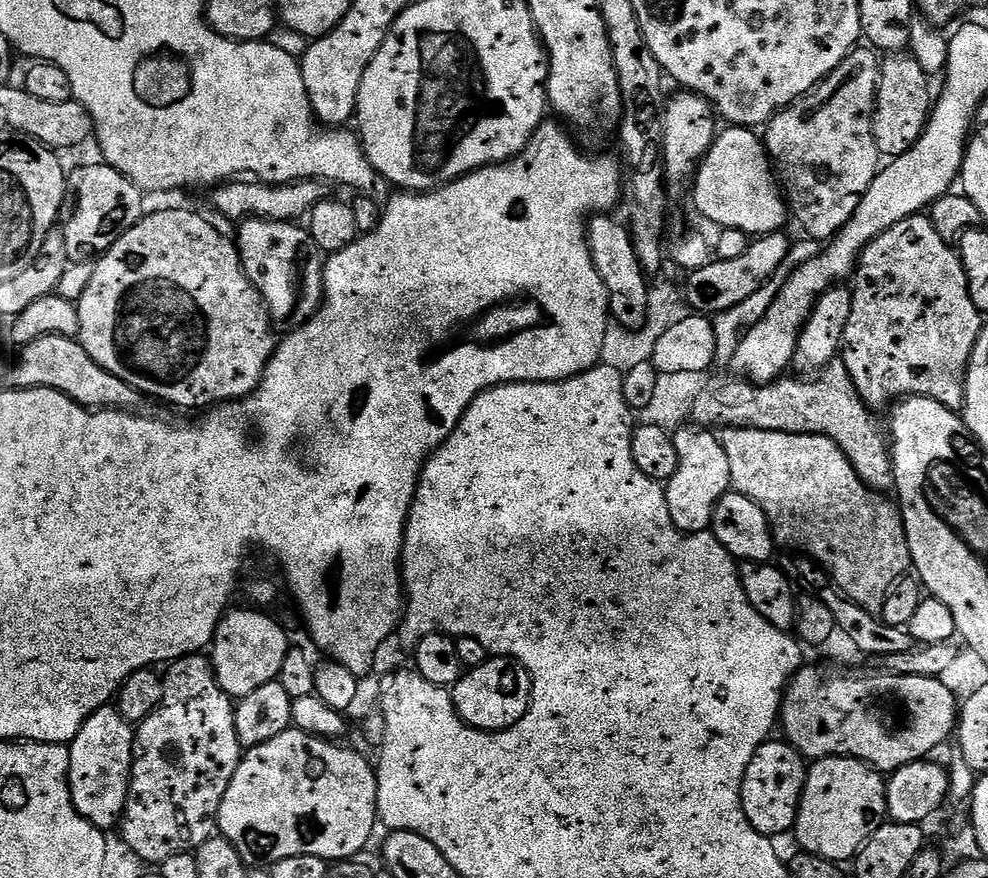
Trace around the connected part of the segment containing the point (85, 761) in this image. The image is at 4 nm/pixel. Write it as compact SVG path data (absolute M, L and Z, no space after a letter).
M115 706L99 708L78 730L68 749L70 754L70 770L68 771L68 785L74 806L82 818L89 820L95 828L101 830L115 829L121 823L124 807L128 801L128 783L132 780L132 747L136 741L133 725L126 718L122 718L120 709Z

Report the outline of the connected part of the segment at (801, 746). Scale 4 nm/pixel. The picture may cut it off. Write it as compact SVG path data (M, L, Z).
M805 666L792 677L792 683L788 685L784 693L784 704L780 707L779 727L784 727L783 739L791 744L801 756L809 761L815 762L827 756L848 756L852 760L861 760L884 774L891 774L897 768L913 764L916 760L922 760L933 755L932 751L947 738L955 733L958 728L958 699L950 690L943 685L942 681L934 676L828 676L824 672L819 672L816 668Z

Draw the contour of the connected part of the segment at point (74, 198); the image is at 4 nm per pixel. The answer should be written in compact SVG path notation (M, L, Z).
M97 162L97 164L84 164L73 172L71 169L66 176L66 219L62 224L69 261L88 262L97 254L107 252L111 244L118 242L118 238L122 238L122 234L126 234L126 230L134 227L141 216L145 215L146 207L144 208L143 199L145 200L145 197L140 189L131 180L127 180L121 172L114 170L111 164Z

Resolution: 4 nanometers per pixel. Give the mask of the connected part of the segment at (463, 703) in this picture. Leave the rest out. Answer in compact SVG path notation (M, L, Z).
M492 656L482 666L467 669L450 691L461 719L481 734L495 734L513 728L532 705L530 674L518 661L506 656Z

